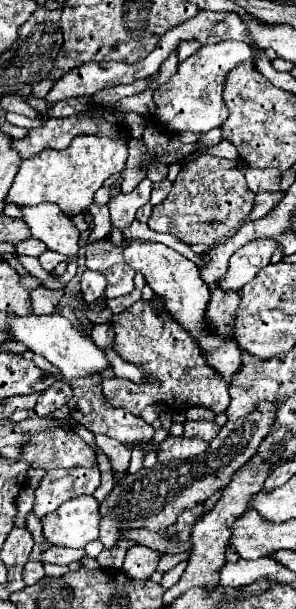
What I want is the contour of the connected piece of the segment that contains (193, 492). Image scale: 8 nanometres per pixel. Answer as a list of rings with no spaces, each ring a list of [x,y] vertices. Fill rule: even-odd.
[[[261,401],[255,409],[237,421],[227,421],[219,435],[211,441],[207,453],[189,457],[189,459],[171,459],[171,461],[157,461],[151,469],[139,469],[137,473],[127,473],[127,477],[117,483],[111,493],[99,503],[99,541],[105,549],[113,549],[117,541],[125,539],[125,531],[129,529],[149,529],[159,533],[177,523],[177,517],[193,509],[195,505],[205,503],[213,493],[221,491],[229,485],[233,473],[245,465],[255,453],[263,437],[269,433],[279,403]]]

